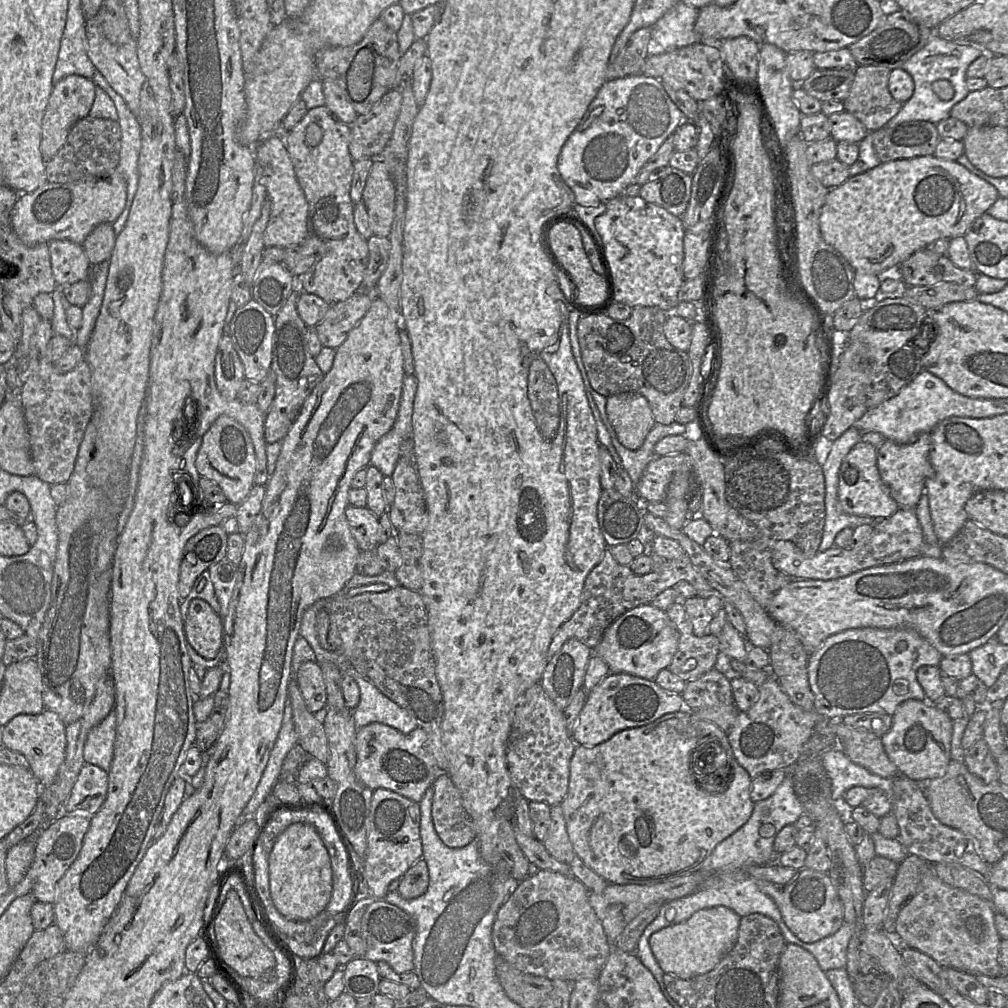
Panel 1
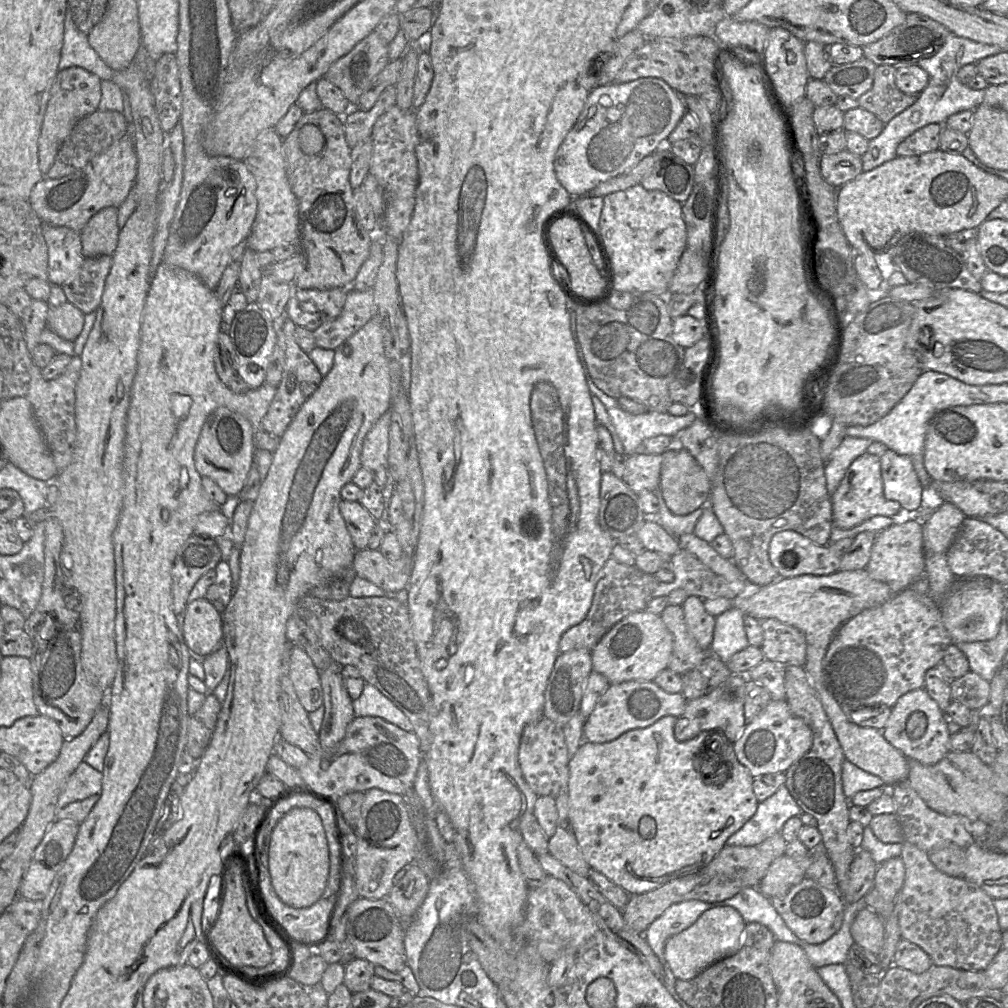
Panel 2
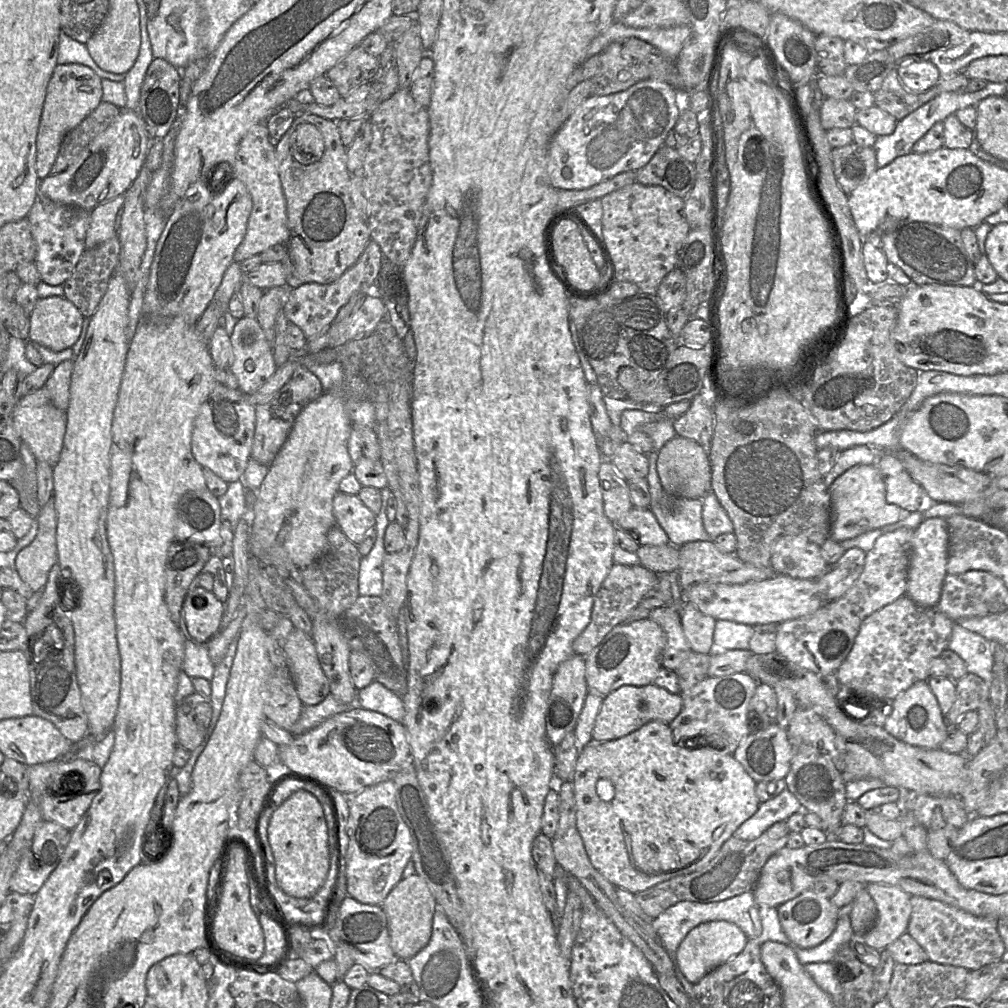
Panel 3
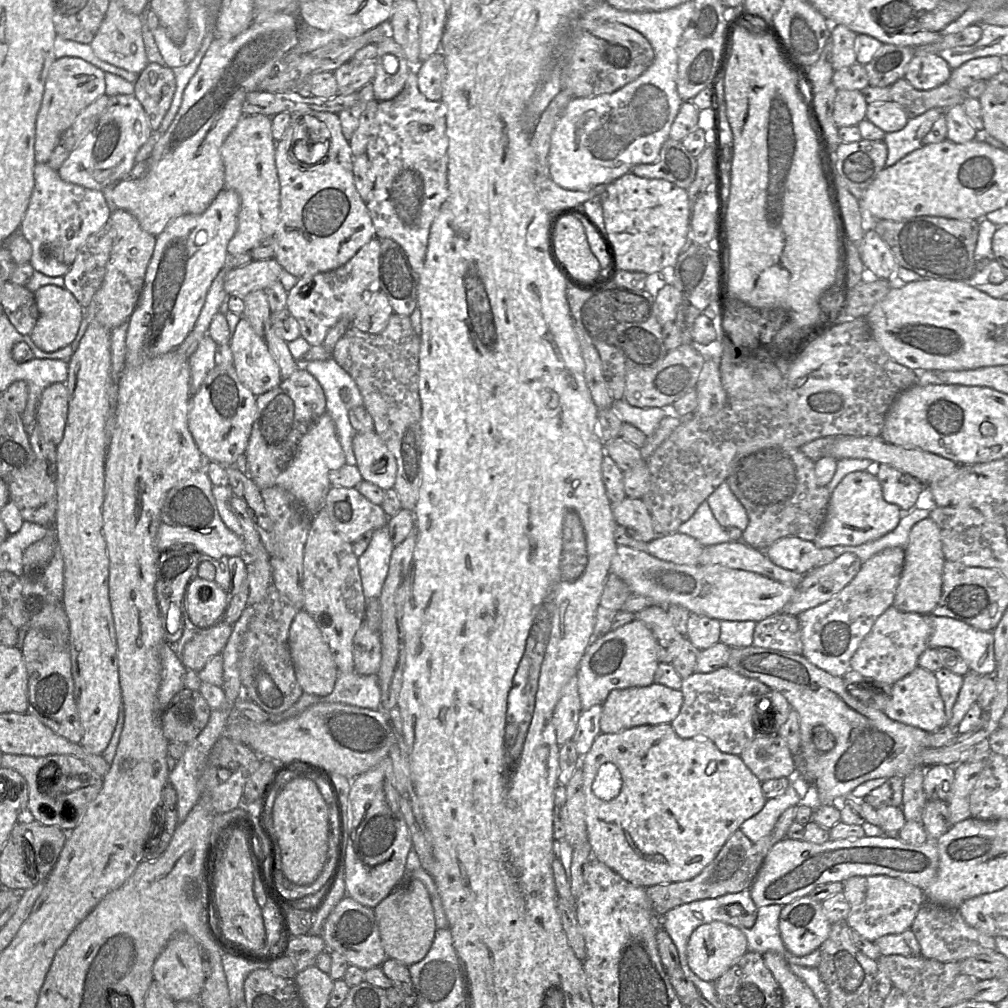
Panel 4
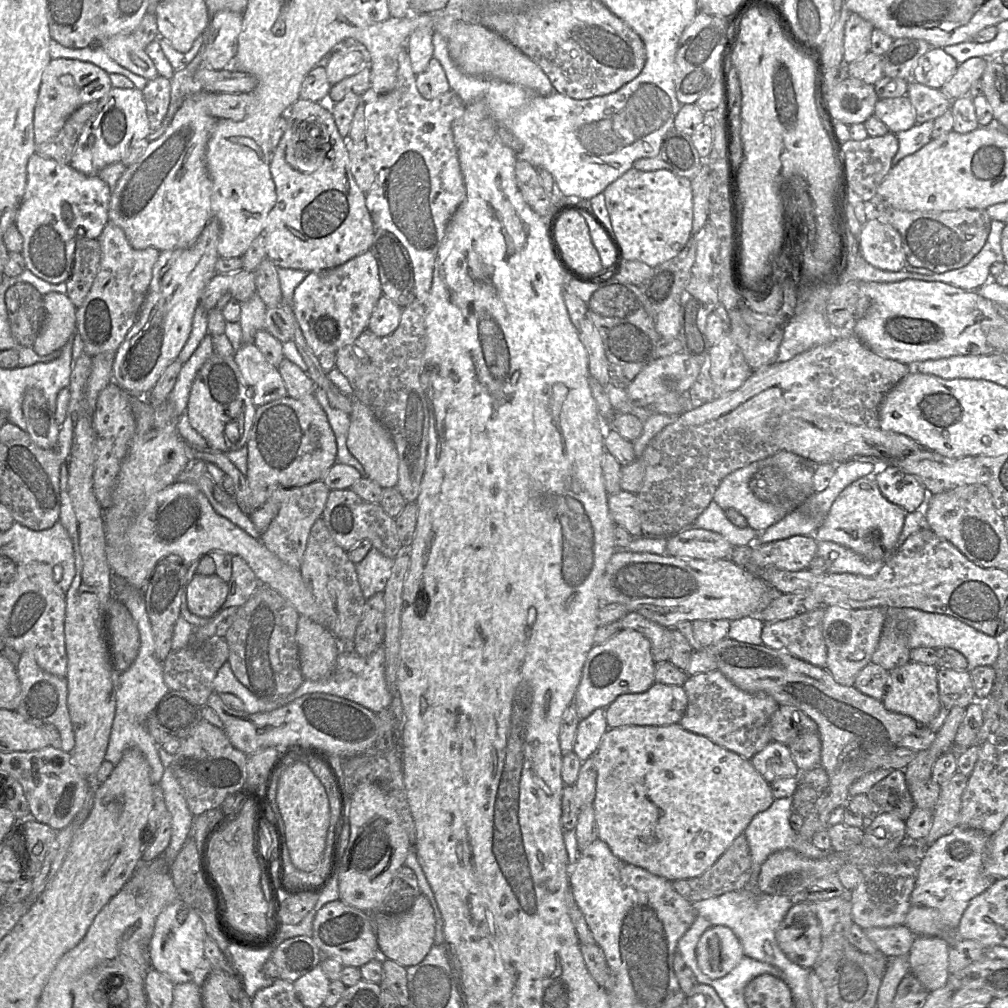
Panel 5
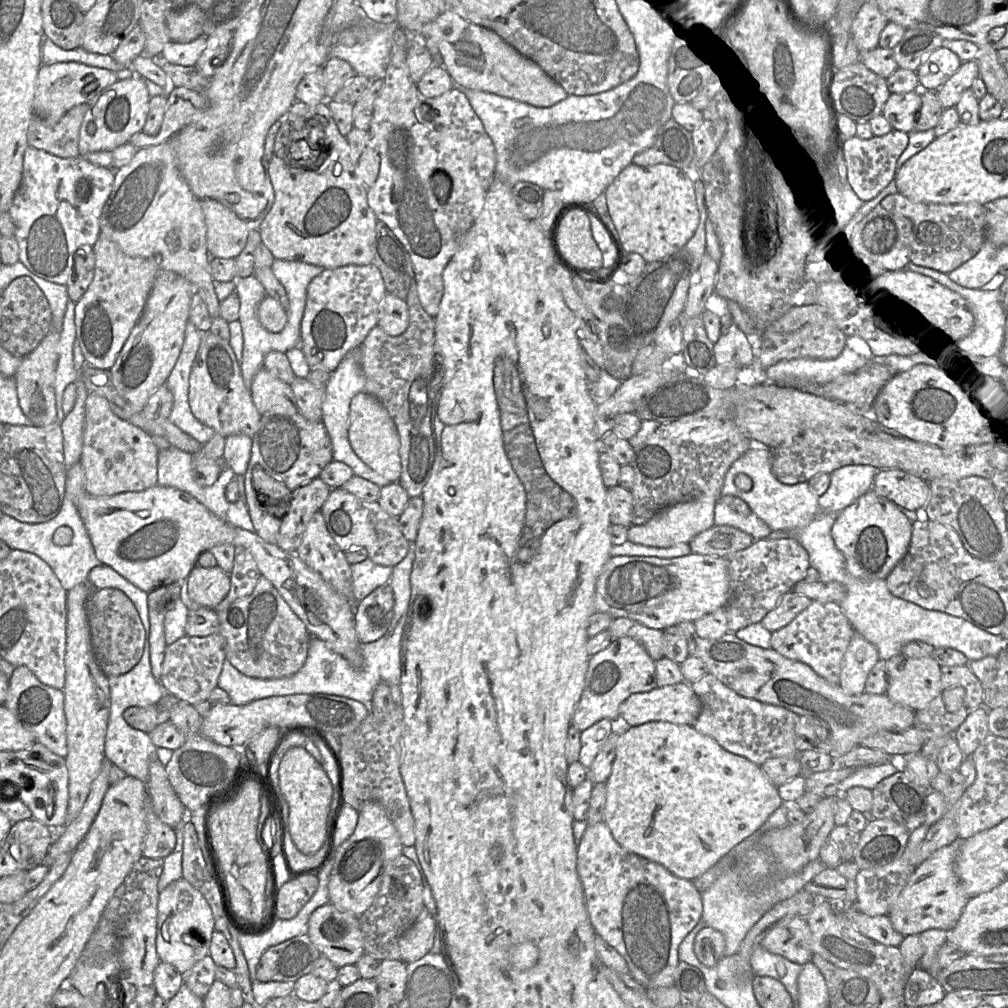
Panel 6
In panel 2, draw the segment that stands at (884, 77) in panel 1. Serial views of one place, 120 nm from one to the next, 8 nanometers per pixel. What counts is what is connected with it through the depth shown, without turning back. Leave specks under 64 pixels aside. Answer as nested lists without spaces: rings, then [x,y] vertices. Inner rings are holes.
[[[877,65],[871,89],[857,99],[859,107],[877,116],[884,124],[914,104],[920,95],[900,91],[895,84],[895,70],[892,65]]]

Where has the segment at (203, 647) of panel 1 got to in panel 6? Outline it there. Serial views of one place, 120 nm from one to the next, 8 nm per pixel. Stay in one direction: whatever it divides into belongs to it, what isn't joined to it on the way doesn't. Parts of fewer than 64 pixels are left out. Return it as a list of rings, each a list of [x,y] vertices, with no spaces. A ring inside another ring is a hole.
[[[196,565],[185,582],[190,599],[211,610],[226,597],[230,589],[230,576],[218,565],[209,568]]]

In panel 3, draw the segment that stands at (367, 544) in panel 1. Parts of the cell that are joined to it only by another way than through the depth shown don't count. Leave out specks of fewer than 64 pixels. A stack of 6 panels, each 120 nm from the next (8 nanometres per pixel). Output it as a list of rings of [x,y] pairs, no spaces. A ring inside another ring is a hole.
[[[338,491],[332,501],[332,512],[337,525],[347,538],[359,545],[366,534],[375,529],[376,515],[358,495]]]

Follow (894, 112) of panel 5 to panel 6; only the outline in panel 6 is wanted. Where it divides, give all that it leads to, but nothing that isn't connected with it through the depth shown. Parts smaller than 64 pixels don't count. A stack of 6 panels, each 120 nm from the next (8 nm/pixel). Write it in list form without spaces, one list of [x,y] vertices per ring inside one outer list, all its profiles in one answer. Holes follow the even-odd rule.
[[[920,84],[908,93],[890,94],[883,106],[882,113],[895,130],[906,133],[914,131],[917,113],[921,108],[922,99]]]

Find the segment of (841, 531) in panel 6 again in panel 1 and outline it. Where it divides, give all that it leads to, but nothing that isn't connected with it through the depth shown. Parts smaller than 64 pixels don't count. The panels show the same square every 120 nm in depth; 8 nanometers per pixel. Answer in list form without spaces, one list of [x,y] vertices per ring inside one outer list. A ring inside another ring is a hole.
[[[867,442],[857,443],[845,456],[838,473],[838,500],[849,515],[888,518],[900,509],[881,479],[877,467],[877,448]]]

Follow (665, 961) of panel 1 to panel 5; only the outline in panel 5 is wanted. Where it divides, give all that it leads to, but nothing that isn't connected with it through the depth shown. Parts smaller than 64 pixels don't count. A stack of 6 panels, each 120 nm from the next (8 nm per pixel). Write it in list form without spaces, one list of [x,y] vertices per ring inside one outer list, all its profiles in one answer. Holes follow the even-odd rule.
[[[727,926],[708,928],[696,947],[696,959],[700,970],[711,979],[727,975],[745,956],[741,942]]]

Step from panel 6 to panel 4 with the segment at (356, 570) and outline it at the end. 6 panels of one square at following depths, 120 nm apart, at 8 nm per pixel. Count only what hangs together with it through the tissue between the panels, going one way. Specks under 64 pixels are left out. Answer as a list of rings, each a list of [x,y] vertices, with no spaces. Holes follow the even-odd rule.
[[[388,526],[372,532],[367,549],[358,558],[362,590],[366,600],[379,599],[393,549]]]

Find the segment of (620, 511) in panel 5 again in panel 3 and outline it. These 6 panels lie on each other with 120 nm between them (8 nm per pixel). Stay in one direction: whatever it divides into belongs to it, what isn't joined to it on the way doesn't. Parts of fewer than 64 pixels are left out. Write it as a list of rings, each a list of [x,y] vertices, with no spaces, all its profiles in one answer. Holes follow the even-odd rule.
[[[633,506],[619,519],[616,526],[629,531],[641,546],[660,546],[670,543],[668,535],[657,521],[650,507]]]

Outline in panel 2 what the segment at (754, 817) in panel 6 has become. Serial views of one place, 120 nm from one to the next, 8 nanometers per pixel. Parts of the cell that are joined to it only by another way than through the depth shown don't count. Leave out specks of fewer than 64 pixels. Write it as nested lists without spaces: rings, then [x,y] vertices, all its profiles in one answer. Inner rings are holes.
[[[667,715],[648,727],[629,730],[610,742],[582,741],[569,762],[567,787],[569,818],[581,853],[591,869],[603,874],[630,895],[649,892],[673,879],[697,872],[707,866],[726,845],[727,839],[752,818],[758,807],[759,802],[753,792],[754,778],[749,770],[738,761],[733,743],[722,737],[721,733],[717,731],[703,731],[690,740],[680,742],[674,736],[676,721],[676,717]]]

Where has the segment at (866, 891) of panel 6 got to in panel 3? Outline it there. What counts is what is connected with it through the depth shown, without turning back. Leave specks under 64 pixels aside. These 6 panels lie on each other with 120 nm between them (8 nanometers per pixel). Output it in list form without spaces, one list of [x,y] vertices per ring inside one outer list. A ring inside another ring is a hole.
[[[872,882],[865,885],[877,908],[873,927],[862,938],[870,947],[882,951],[907,931],[911,896],[899,887]]]

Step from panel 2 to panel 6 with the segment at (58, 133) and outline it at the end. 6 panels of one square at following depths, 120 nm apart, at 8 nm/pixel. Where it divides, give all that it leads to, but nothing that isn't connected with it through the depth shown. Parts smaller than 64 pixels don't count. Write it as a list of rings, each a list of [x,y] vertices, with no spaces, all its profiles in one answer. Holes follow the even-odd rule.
[[[79,62],[42,65],[39,69],[33,100],[34,114],[49,125],[54,125],[71,108],[83,103],[92,104],[104,89],[117,80],[116,72]]]

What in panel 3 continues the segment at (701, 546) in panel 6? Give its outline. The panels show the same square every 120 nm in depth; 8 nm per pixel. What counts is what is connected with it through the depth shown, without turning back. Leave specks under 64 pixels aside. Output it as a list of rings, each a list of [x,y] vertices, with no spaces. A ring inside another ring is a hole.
[[[670,543],[660,546],[642,545],[636,553],[640,565],[656,574],[678,569],[679,548]]]

